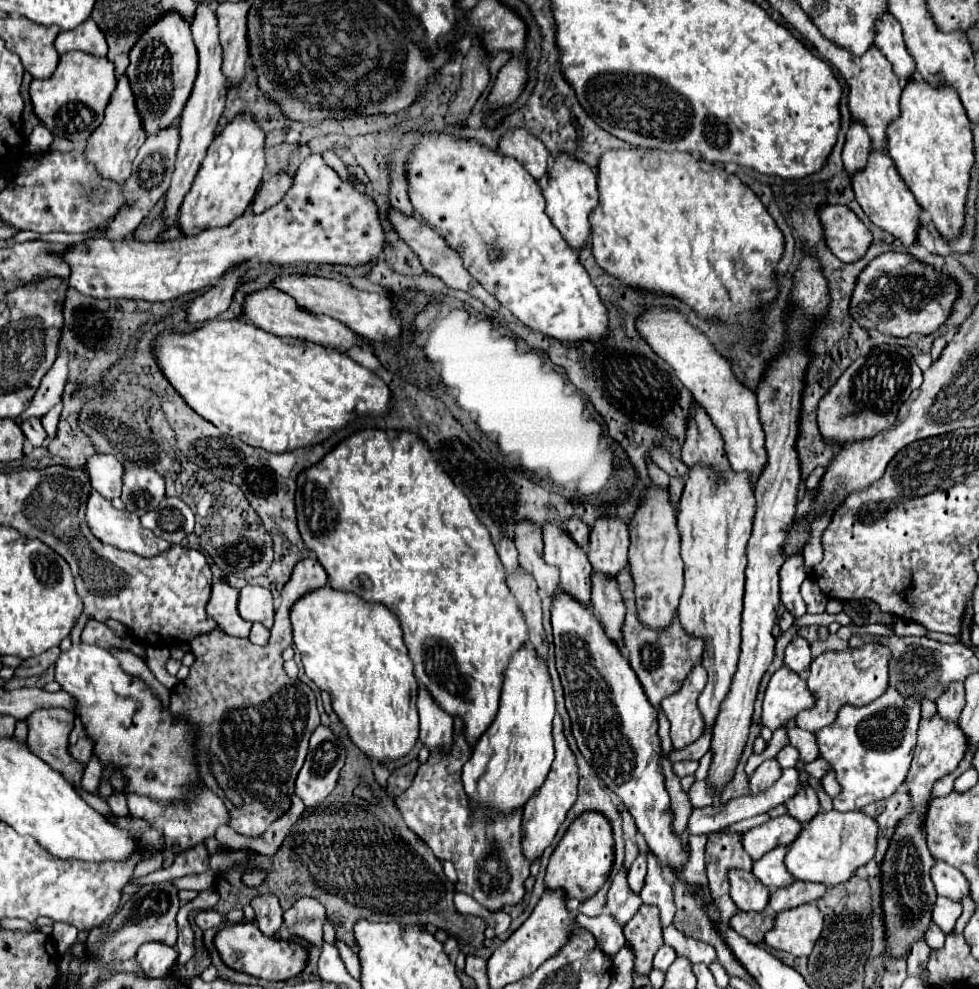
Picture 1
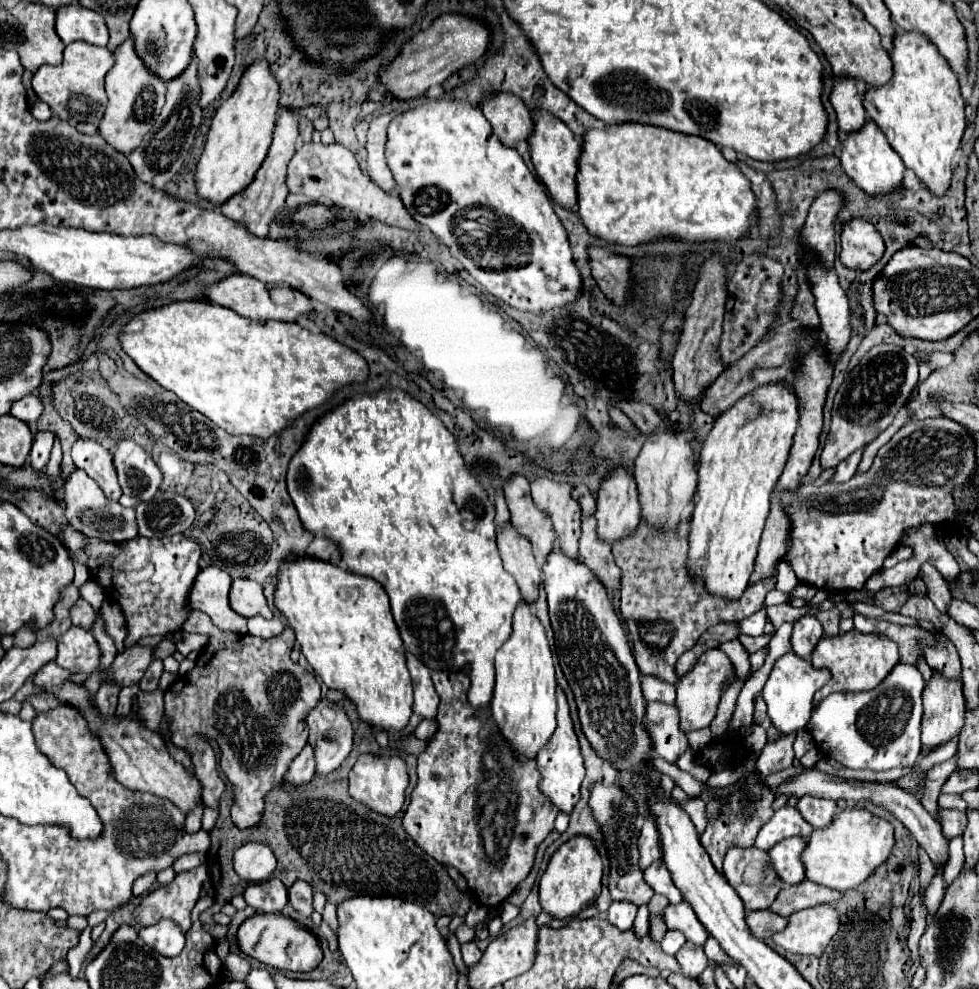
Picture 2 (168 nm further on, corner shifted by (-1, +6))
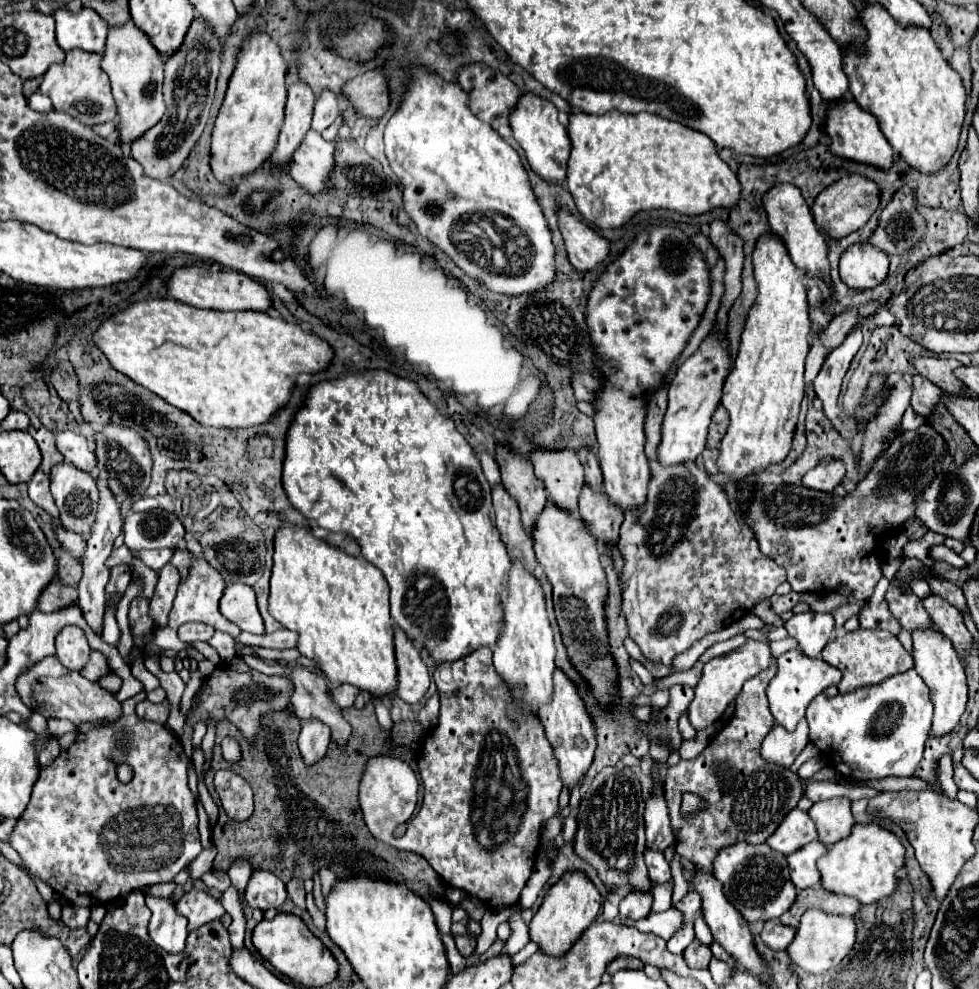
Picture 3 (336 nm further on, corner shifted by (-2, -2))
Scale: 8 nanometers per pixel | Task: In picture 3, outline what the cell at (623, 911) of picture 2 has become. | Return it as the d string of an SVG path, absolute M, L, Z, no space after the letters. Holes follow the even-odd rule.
M648 892L648 896L636 896L636 894L628 894L624 900L620 900L620 920L640 920L644 916L648 916L652 906L652 894Z

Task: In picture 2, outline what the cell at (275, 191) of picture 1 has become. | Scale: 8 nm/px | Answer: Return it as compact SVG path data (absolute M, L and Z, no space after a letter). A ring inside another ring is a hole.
M305 142L295 152L293 160L289 162L287 170L287 186L291 194L303 194L311 196L315 202L329 202L341 210L347 210L359 218L373 216L385 224L397 224L399 228L405 228L409 232L419 230L419 224L409 216L409 212L403 208L403 202L399 198L389 196L385 190L381 190L367 174L363 174L357 166L357 160L353 152L343 148L341 144L323 144L323 142Z

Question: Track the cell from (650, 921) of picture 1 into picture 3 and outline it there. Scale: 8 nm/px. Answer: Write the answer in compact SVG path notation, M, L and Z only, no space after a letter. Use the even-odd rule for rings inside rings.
M676 839L674 842L674 856L672 856L672 860L670 860L670 868L672 868L672 878L674 878L674 890L672 890L672 906L676 904L676 902L680 902L684 896L686 896L686 892L690 890L690 884L688 884L688 880L684 878L684 872L682 872L682 864L680 864L680 856L678 856L678 852L676 852Z

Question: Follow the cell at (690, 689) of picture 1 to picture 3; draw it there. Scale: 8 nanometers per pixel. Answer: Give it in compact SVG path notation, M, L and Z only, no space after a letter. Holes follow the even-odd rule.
M748 640L738 650L730 652L726 656L712 658L710 662L706 662L704 664L704 670L702 670L702 676L700 676L700 682L694 688L696 690L696 696L690 702L688 710L686 710L688 720L694 726L694 730L704 730L704 728L712 726L724 714L724 710L728 708L728 704L736 698L736 694L740 692L742 684L748 678L752 678L758 672L762 672L764 668L768 668L772 662L774 662L774 658L770 654L768 642L756 642L756 640Z

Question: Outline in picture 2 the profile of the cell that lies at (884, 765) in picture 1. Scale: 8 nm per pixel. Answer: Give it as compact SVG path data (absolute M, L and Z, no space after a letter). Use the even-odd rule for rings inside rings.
M899 662L889 676L875 686L871 692L835 692L823 698L813 710L807 722L807 730L813 736L817 748L825 748L827 756L837 760L847 768L869 768L869 770L887 770L887 768L911 768L921 754L921 692L925 680L913 664Z

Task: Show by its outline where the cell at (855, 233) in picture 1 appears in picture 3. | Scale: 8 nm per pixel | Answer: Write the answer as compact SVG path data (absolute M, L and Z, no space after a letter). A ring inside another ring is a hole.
M852 244L840 258L840 278L852 288L874 288L888 274L888 256L872 244Z

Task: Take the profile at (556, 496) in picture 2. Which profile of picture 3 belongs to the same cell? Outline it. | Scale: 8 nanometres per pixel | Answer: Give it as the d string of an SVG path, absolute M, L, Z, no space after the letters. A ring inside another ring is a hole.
M534 450L532 464L536 478L542 480L548 492L548 500L564 512L576 512L578 496L584 486L584 474L580 470L578 456L568 450Z

